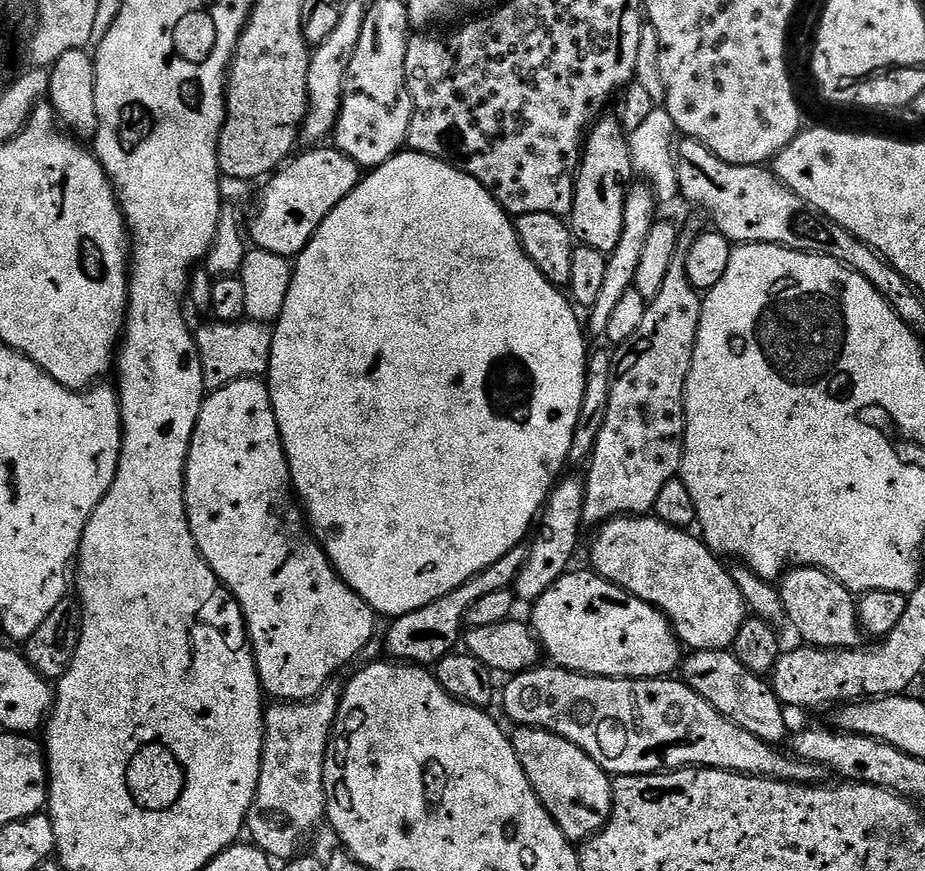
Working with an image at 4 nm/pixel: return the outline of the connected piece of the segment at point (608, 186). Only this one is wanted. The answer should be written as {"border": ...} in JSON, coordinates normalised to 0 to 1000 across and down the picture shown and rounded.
{"border":[[[650,132],[635,153],[616,245],[619,272],[627,280],[654,292],[659,292],[664,282],[668,282],[668,273],[672,273],[675,222],[677,212],[684,206],[682,202],[685,202],[683,179],[679,175],[680,153],[675,150],[674,142],[665,132],[657,132]]]}

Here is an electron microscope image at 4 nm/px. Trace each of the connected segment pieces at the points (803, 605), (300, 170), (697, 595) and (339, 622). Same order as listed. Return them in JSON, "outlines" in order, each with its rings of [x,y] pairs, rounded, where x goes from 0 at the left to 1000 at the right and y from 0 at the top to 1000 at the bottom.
{"outlines":[[[[857,650],[841,670],[851,715],[861,720],[870,741],[879,744],[929,744],[932,722],[928,693],[916,673],[896,661],[889,652]]],[[[337,168],[332,172],[334,175],[325,173],[319,181],[312,183],[286,210],[291,211],[277,234],[272,271],[270,266],[271,279],[277,279],[274,281],[280,288],[312,296],[323,294],[361,237],[365,237],[365,232],[370,232],[370,227],[374,227],[374,223],[382,220],[390,209],[389,189],[366,175],[362,168]]],[[[697,590],[695,592],[668,592],[665,597],[657,597],[654,602],[648,603],[643,607],[644,617],[640,620],[640,648],[644,660],[657,666],[662,670],[666,670],[672,677],[677,677],[681,682],[685,682],[690,687],[694,687],[699,693],[706,693],[715,705],[726,715],[726,722],[731,726],[731,734],[735,736],[741,745],[748,749],[781,749],[790,745],[791,738],[798,732],[798,723],[802,723],[804,713],[810,706],[809,695],[804,691],[804,683],[798,677],[798,673],[794,668],[790,656],[785,651],[782,652],[779,639],[765,630],[765,626],[761,623],[756,614],[749,613],[744,608],[736,608],[724,604],[720,599],[710,597],[708,591]]],[[[284,435],[254,436],[222,454],[221,465],[214,475],[214,489],[210,489],[210,503],[205,507],[205,521],[199,541],[199,575],[201,595],[205,599],[205,613],[210,613],[210,622],[218,641],[225,646],[227,654],[231,654],[234,662],[242,669],[243,675],[251,681],[251,685],[255,688],[262,700],[272,742],[272,752],[277,754],[277,772],[281,776],[282,791],[298,806],[336,804],[357,784],[362,777],[359,775],[366,767],[374,766],[379,758],[384,759],[389,752],[391,742],[396,742],[396,737],[400,737],[408,729],[409,707],[402,701],[402,697],[366,661],[331,600],[331,594],[318,568],[316,545],[311,538],[311,527],[305,512],[301,485],[296,480],[294,458],[290,451],[289,440]]]]}

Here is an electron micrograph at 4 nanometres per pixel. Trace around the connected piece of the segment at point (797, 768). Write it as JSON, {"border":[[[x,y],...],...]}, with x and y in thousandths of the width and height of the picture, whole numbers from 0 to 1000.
{"border":[[[581,765],[573,768],[572,772],[557,773],[550,780],[554,782],[546,790],[544,786],[543,804],[545,799],[546,820],[555,827],[555,832],[568,836],[589,836],[591,840],[602,840],[604,845],[612,847],[616,852],[621,852],[621,856],[625,856],[634,866],[638,866],[638,870],[642,870],[642,875],[646,875],[646,879],[651,879],[654,886],[661,889],[663,892],[706,891],[709,886],[729,886],[733,882],[779,882],[786,886],[801,886],[803,891],[826,891],[829,896],[849,896],[851,900],[881,901],[883,898],[892,894],[892,883],[885,882],[883,877],[877,877],[870,873],[862,873],[855,866],[846,868],[843,865],[844,860],[840,855],[824,852],[824,847],[811,843],[811,838],[802,838],[802,834],[789,829],[789,824],[785,824],[776,815],[772,815],[772,811],[768,811],[768,806],[763,806],[763,801],[759,801],[759,797],[751,794],[745,785],[739,784],[738,780],[665,781],[662,776],[635,776],[628,772],[617,772],[611,767],[602,767],[600,765],[588,766]]]}

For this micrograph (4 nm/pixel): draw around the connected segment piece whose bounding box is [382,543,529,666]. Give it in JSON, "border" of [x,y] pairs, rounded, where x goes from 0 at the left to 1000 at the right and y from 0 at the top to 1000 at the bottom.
{"border":[[[570,623],[561,625],[556,631],[551,631],[551,636],[543,636],[543,641],[534,645],[534,650],[499,668],[495,677],[486,677],[486,682],[478,682],[478,687],[469,687],[469,691],[465,691],[465,696],[456,696],[456,700],[443,700],[443,705],[427,708],[421,715],[424,718],[421,719],[419,727],[414,727],[413,730],[418,752],[428,760],[455,765],[471,763],[478,754],[485,752],[498,738],[508,696],[525,687],[525,682],[534,682],[534,677],[550,677],[557,672],[571,639],[571,631]]]}

